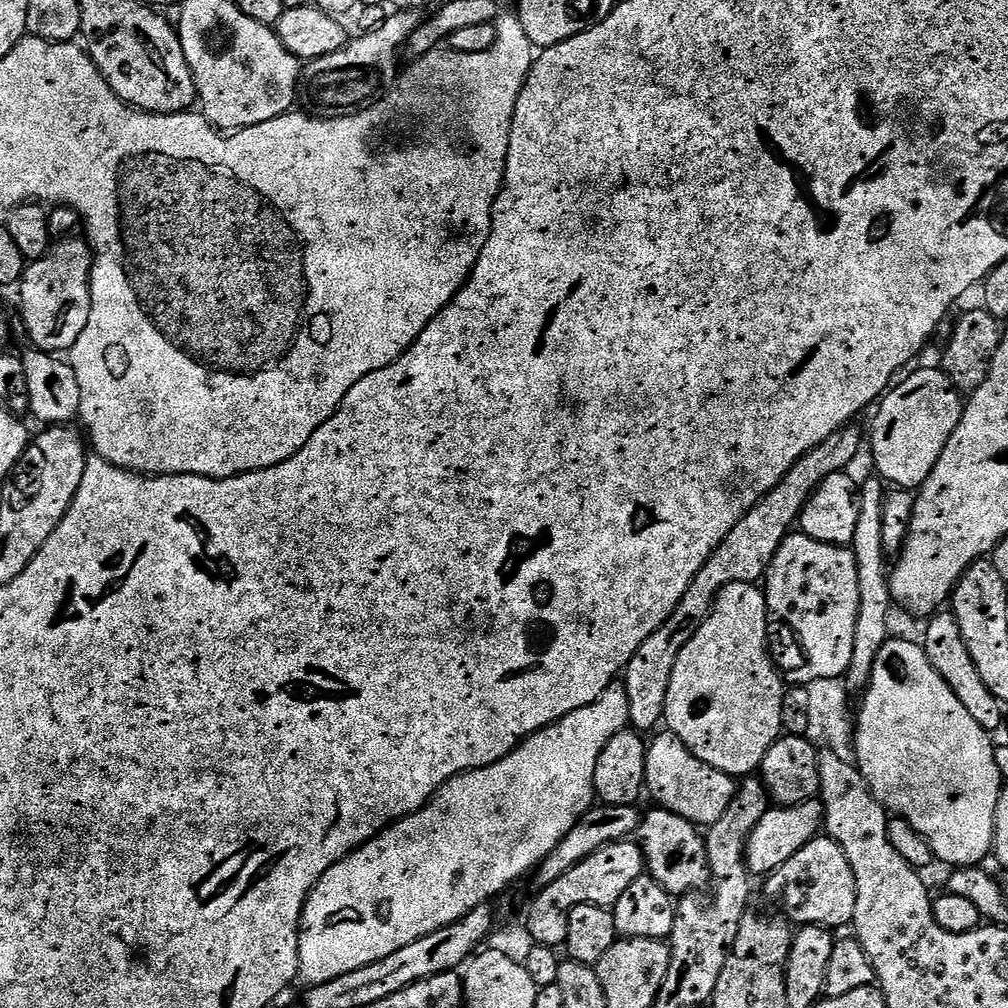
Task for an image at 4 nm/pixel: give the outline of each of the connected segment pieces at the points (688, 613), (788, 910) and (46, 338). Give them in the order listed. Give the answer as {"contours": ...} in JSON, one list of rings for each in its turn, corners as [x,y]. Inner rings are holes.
{"contours":[[[[845,426],[839,428],[826,442],[814,446],[770,490],[756,505],[746,513],[722,538],[722,542],[710,554],[710,558],[694,574],[686,594],[674,606],[670,618],[634,650],[630,662],[625,666],[622,673],[622,683],[626,690],[626,702],[629,706],[628,723],[635,731],[641,734],[651,733],[661,727],[664,719],[664,703],[666,702],[666,690],[670,690],[670,674],[674,670],[674,662],[678,662],[678,654],[682,654],[682,646],[694,638],[698,626],[710,614],[714,606],[716,596],[723,588],[730,586],[734,582],[743,584],[756,584],[763,581],[768,575],[768,567],[778,550],[778,546],[784,541],[785,536],[789,535],[788,528],[797,523],[800,518],[800,511],[806,506],[806,502],[814,495],[816,488],[830,474],[851,469],[851,464],[855,462],[856,455],[860,452],[860,432],[856,426]],[[651,728],[656,728],[652,729]],[[649,731],[649,732],[648,732]]],[[[821,834],[802,846],[802,850],[798,850],[790,862],[767,877],[766,883],[770,895],[780,895],[780,904],[785,912],[783,915],[793,925],[819,925],[821,928],[837,930],[843,924],[848,926],[852,923],[856,883],[850,862],[846,862],[846,854],[842,854],[842,850],[827,835]]],[[[84,238],[57,240],[42,258],[31,261],[25,267],[24,279],[18,285],[20,291],[20,312],[24,315],[24,324],[28,327],[28,336],[35,347],[42,352],[53,354],[67,353],[82,338],[86,322],[90,322],[92,305],[92,249]]]]}

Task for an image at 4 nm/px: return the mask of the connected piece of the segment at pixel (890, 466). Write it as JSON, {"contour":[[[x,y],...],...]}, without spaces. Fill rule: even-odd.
{"contour":[[[939,367],[920,368],[917,372],[911,372],[903,377],[905,380],[900,385],[897,383],[884,393],[875,409],[876,417],[872,420],[872,460],[876,463],[875,475],[879,479],[889,485],[897,484],[900,488],[916,490],[926,482],[926,478],[930,478],[938,458],[942,458],[942,450],[946,450],[950,434],[954,434],[964,413],[964,404],[952,379]]]}

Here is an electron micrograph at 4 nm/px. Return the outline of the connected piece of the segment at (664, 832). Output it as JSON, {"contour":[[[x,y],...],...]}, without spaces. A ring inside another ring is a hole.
{"contour":[[[659,806],[641,815],[640,825],[636,827],[635,839],[642,845],[644,867],[647,875],[658,882],[674,898],[686,896],[700,890],[710,880],[708,851],[704,845],[705,837],[697,825],[686,818]]]}

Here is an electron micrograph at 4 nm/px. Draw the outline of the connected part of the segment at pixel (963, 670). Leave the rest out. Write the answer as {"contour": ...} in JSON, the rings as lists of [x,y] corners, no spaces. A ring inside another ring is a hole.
{"contour":[[[941,610],[927,621],[928,629],[924,632],[922,647],[930,666],[938,670],[940,677],[954,690],[954,698],[966,706],[966,711],[970,713],[970,718],[978,722],[978,726],[989,730],[995,730],[1004,720],[1004,712],[1001,701],[986,690],[986,682],[982,682],[982,677],[978,675],[978,666],[974,666],[974,658],[970,658],[970,650],[966,650],[966,642],[962,638],[962,630],[958,622],[953,618],[951,611]]]}

